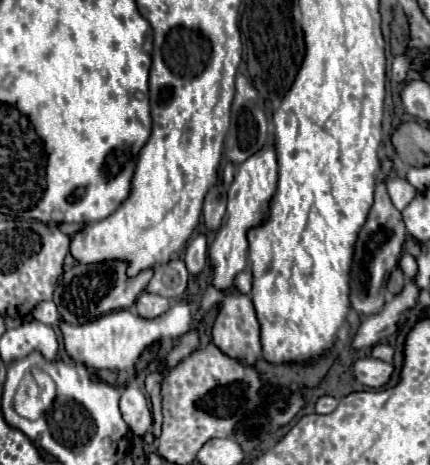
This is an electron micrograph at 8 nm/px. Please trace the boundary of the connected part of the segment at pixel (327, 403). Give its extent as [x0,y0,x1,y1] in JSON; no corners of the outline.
[316,397,338,415]

